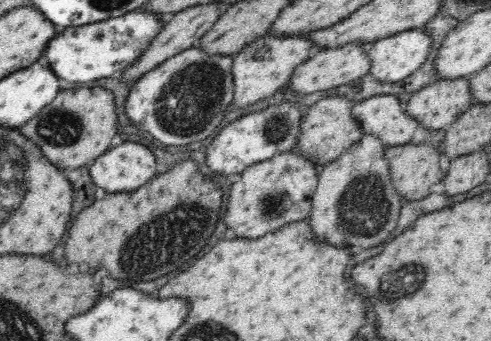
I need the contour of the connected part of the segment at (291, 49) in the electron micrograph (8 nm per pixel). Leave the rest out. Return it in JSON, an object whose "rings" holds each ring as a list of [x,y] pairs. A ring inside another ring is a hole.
{"rings":[[[266,34],[255,38],[233,58],[234,98],[231,108],[244,108],[262,98],[272,96],[278,88],[285,86],[291,74],[316,50],[314,41],[304,34],[274,36]]]}

